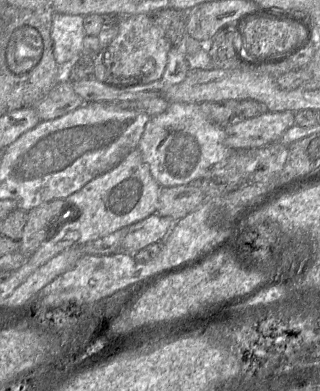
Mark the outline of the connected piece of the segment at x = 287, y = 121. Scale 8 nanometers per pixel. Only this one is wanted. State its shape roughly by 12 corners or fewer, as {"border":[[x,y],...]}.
{"border":[[264,111],[225,128],[230,150],[277,142],[291,111]]}

